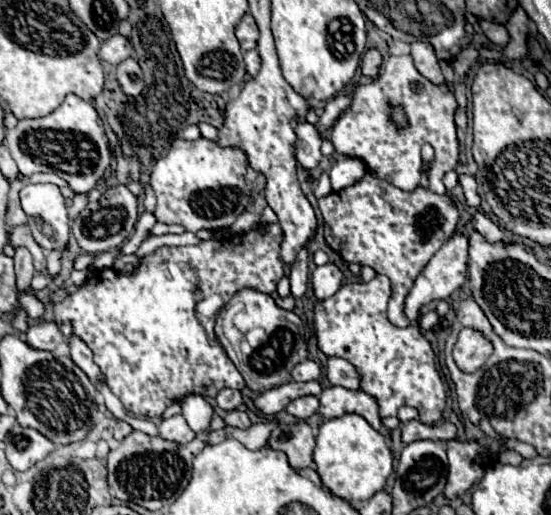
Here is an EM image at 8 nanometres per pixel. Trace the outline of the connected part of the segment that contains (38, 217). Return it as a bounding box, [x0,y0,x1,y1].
[21,185,69,251]

